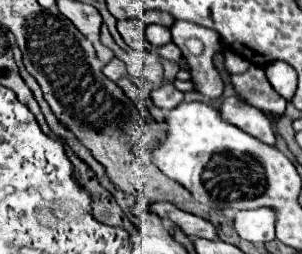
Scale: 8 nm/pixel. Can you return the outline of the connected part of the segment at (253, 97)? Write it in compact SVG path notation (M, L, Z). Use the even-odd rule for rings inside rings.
M252 64L248 72L232 76L232 84L248 104L260 108L262 112L284 114L286 100L280 98L280 94L276 94L276 90L270 86L262 66Z

